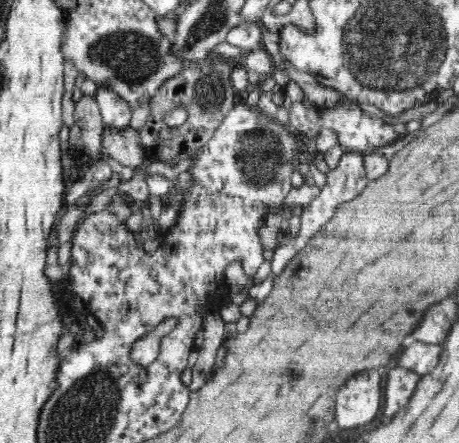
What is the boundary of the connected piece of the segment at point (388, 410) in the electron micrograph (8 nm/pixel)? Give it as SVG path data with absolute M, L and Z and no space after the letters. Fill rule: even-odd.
M397 366L388 372L386 378L386 400L384 400L384 418L390 420L400 406L404 406L410 396L414 394L417 385L421 382L421 376L417 372Z

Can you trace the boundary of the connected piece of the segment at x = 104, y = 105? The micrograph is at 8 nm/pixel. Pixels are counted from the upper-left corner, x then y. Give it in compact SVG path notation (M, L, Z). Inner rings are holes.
M100 85L95 94L104 126L120 129L129 126L132 111L129 103L106 85Z

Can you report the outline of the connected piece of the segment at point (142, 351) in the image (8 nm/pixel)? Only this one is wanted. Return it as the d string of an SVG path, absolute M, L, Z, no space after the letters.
M166 318L162 324L158 324L154 330L150 330L146 336L138 338L131 351L131 358L143 368L153 367L159 353L159 342L163 336L176 328L176 318Z

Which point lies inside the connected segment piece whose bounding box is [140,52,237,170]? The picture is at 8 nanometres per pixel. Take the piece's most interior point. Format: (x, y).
(205, 90)

